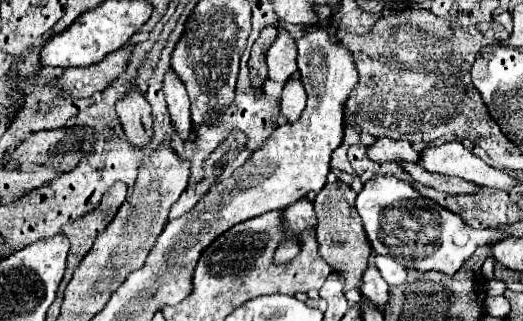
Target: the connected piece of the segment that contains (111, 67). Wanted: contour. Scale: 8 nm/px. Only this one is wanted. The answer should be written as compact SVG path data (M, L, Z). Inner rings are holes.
M124 47L106 55L96 65L70 67L58 79L58 89L70 91L74 97L92 97L94 93L104 91L114 79L118 79L124 73L130 61L130 55L132 55L132 49Z

